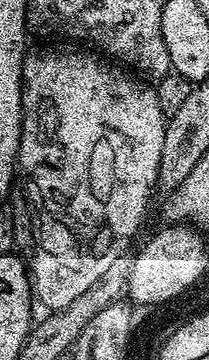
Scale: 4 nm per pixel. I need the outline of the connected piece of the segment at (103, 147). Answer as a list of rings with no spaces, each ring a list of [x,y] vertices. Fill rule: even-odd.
[[[31,49],[23,56],[23,135],[19,138],[17,163],[22,174],[24,171],[31,178],[32,185],[39,190],[39,195],[43,198],[43,204],[37,207],[38,250],[34,252],[35,264],[33,262],[30,264],[29,274],[33,284],[34,298],[38,302],[40,299],[47,306],[48,312],[60,311],[73,301],[77,301],[77,297],[81,297],[85,293],[85,289],[89,289],[89,285],[93,285],[93,281],[97,281],[97,277],[105,277],[109,265],[113,265],[113,261],[117,261],[117,257],[128,254],[127,246],[134,241],[135,234],[138,233],[139,226],[143,223],[143,214],[147,211],[151,190],[156,190],[159,182],[161,145],[165,145],[165,129],[167,128],[167,119],[157,101],[154,86],[124,73],[118,66],[112,65],[94,54],[86,55],[83,52],[86,50],[75,50],[79,51],[34,51]]]

